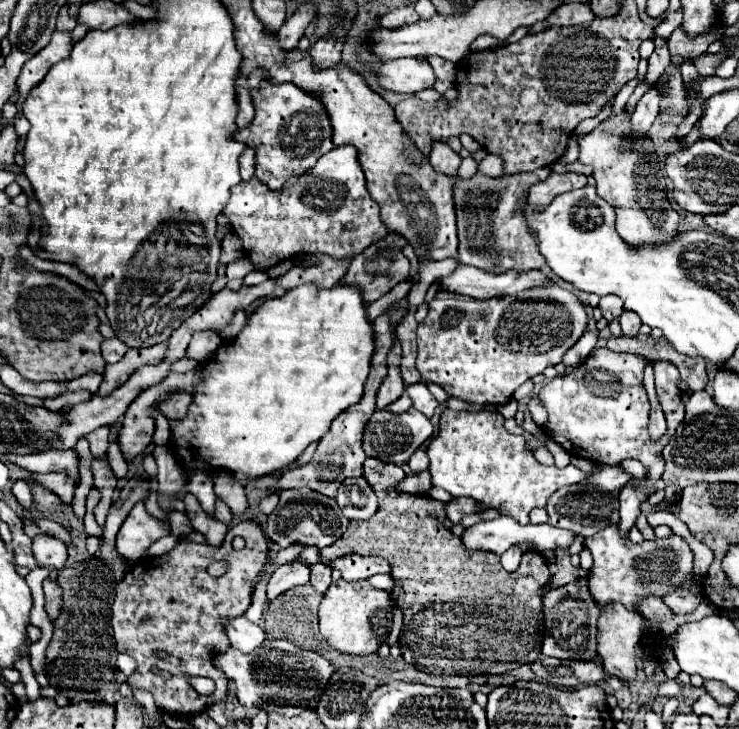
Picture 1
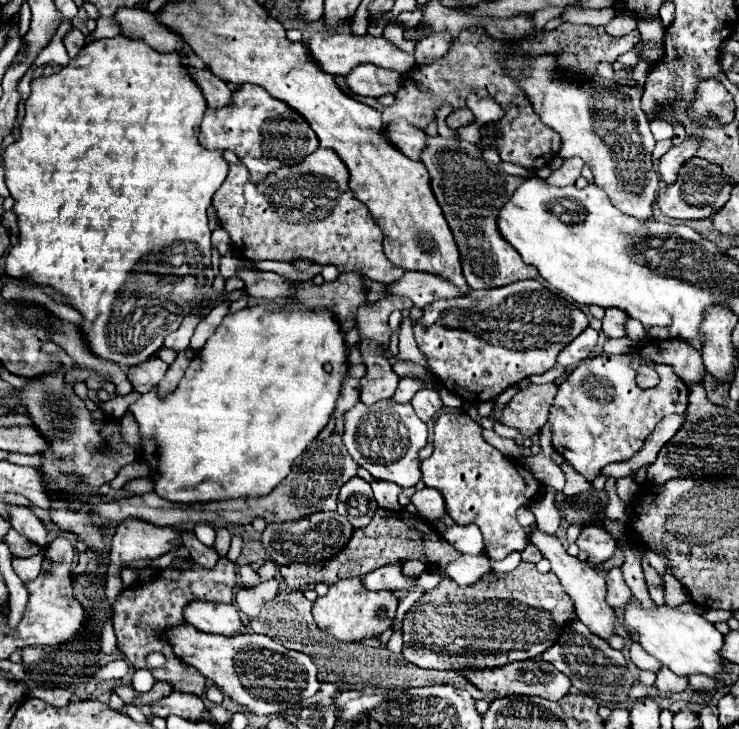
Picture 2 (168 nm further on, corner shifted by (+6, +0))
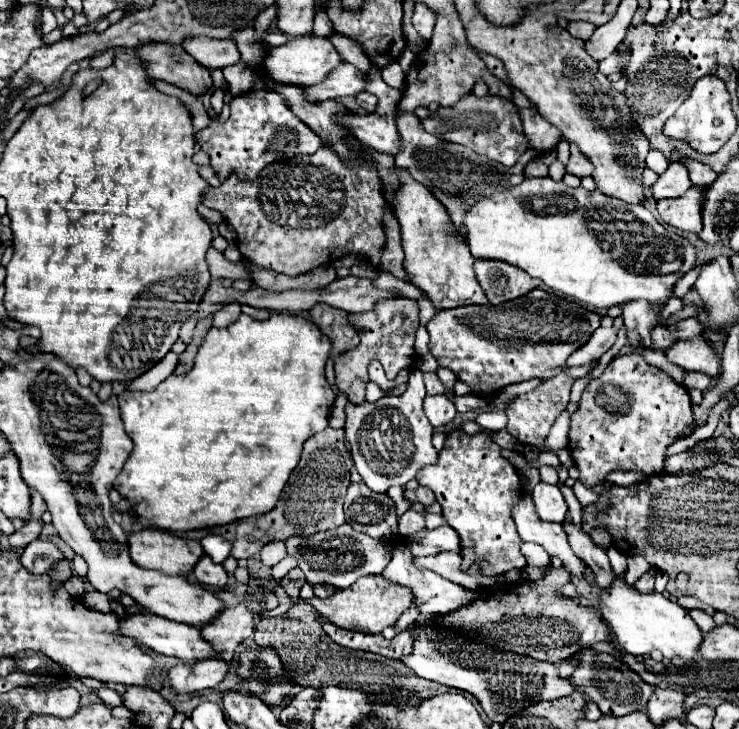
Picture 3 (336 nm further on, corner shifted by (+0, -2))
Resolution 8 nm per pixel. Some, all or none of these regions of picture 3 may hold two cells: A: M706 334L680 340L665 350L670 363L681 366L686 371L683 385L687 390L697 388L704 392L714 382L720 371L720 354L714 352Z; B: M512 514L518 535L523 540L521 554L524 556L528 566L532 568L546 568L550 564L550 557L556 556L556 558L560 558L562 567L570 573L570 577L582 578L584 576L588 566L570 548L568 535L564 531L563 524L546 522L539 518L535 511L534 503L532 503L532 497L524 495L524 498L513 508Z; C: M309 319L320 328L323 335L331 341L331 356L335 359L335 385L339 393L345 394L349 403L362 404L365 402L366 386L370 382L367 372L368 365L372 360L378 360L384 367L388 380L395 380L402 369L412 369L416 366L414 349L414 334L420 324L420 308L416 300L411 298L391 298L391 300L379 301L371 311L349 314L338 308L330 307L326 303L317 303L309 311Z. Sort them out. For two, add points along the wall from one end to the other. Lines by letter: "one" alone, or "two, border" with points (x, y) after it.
A: two, border (686, 371), (701, 371), (713, 380)
B: two, border (523, 542), (537, 543), (550, 556)
C: two, border (349, 314), (348, 319), (358, 336), (358, 343), (354, 347), (342, 352), (335, 359)

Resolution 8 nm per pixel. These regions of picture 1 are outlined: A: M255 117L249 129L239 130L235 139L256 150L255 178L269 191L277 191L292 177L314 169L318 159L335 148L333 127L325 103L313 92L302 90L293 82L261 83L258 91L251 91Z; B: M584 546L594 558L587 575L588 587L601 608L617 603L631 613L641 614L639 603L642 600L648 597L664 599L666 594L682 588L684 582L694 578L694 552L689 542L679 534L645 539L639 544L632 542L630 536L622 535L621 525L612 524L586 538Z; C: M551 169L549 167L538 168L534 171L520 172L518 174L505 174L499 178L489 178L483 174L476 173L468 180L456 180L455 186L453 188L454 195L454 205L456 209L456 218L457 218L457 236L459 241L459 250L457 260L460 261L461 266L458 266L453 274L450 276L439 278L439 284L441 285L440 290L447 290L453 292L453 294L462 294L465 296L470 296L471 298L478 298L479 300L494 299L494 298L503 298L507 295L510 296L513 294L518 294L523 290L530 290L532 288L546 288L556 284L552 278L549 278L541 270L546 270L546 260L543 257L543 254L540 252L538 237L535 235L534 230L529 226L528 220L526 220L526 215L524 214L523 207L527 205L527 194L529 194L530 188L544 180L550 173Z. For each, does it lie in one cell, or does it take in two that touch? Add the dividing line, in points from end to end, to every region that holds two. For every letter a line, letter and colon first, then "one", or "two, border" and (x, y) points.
A: one
B: one
C: two, border (461, 265), (475, 265), (494, 272), (510, 268), (516, 270), (536, 268), (540, 270)

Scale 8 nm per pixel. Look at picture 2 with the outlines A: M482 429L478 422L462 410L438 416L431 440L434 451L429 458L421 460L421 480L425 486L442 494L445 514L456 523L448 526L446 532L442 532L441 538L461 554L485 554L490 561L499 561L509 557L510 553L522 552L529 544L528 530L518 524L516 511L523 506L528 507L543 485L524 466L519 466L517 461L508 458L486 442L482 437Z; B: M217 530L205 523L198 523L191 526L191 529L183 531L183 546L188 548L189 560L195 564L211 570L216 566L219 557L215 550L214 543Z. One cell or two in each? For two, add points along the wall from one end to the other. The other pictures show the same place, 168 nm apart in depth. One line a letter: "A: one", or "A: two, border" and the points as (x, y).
A: two, border (456, 524), (473, 524), (482, 536), (485, 553)
B: two, border (191, 529), (204, 544), (212, 547)

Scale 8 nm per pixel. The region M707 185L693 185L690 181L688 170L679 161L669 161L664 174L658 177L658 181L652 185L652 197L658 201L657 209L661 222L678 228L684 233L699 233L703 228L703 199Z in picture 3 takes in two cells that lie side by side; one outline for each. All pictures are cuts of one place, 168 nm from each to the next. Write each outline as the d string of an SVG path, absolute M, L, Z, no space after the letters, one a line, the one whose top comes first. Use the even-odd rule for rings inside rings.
M669 161L664 174L661 174L658 181L652 185L651 194L657 201L678 198L691 186L693 186L693 183L690 181L688 170L684 167L684 164L679 161Z
M693 185L678 198L658 200L661 222L684 233L699 233L703 228L703 199L707 185Z

